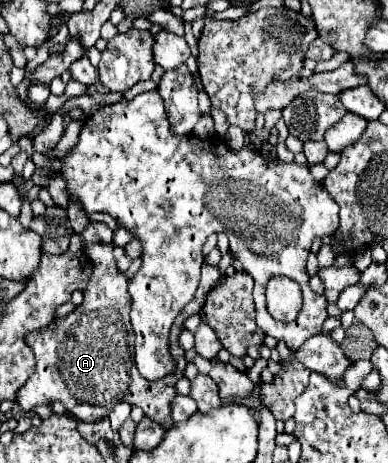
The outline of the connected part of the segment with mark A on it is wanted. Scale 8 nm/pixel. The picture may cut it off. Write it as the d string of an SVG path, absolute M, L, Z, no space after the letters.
M93 243L93 245L85 245L85 255L87 259L91 261L93 265L93 273L91 273L91 279L83 291L83 303L79 307L75 307L73 313L69 313L67 317L63 319L55 319L51 325L47 325L45 329L39 329L39 331L31 331L25 341L27 345L33 349L35 353L35 361L37 361L37 367L35 367L35 373L29 377L29 381L25 383L25 387L19 389L19 395L17 395L17 403L23 411L29 411L33 409L35 405L49 405L49 401L61 401L65 405L65 409L77 417L79 421L99 421L103 417L109 415L111 407L115 403L119 403L119 399L131 403L131 405L139 405L145 413L145 417L153 419L155 423L159 423L161 427L171 427L171 409L169 409L169 403L171 403L171 395L177 395L175 391L175 381L179 377L183 377L183 369L187 365L185 359L185 351L179 347L177 343L177 337L183 329L183 321L189 317L189 315L195 315L201 311L203 307L203 299L205 295L219 283L219 279L223 277L221 271L217 267L211 267L211 265L203 265L201 269L201 281L199 281L199 287L197 287L197 295L193 299L193 303L189 303L181 313L179 317L175 319L175 325L172 325L169 336L169 353L173 355L175 359L175 373L167 375L165 379L159 379L159 381L147 381L139 375L133 359L131 359L131 347L133 347L133 335L131 335L131 323L129 323L129 299L127 299L127 277L117 269L117 263L113 259L113 245L105 245L105 243Z

